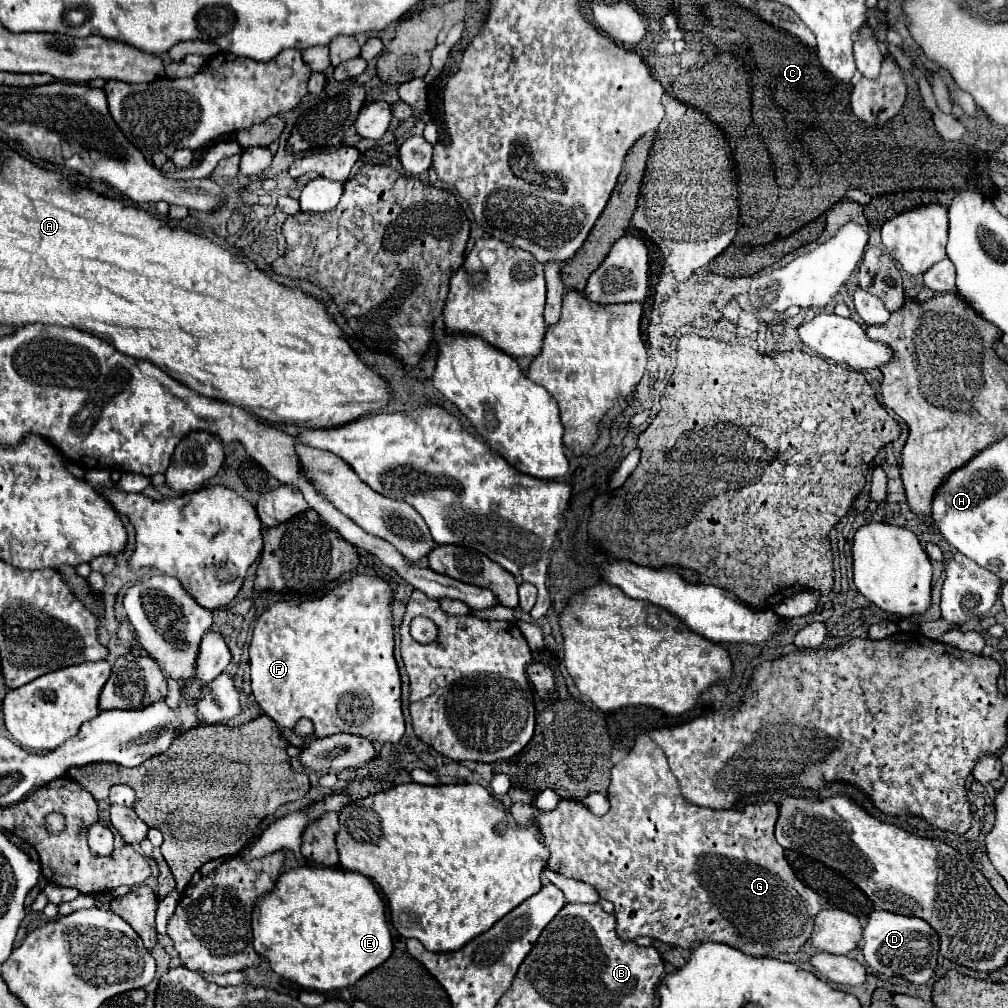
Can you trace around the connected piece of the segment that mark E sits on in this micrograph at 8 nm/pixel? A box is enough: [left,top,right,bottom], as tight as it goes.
[252,867,392,991]

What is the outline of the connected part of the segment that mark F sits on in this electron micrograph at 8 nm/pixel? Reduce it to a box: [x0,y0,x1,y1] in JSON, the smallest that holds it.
[250,575,404,743]

